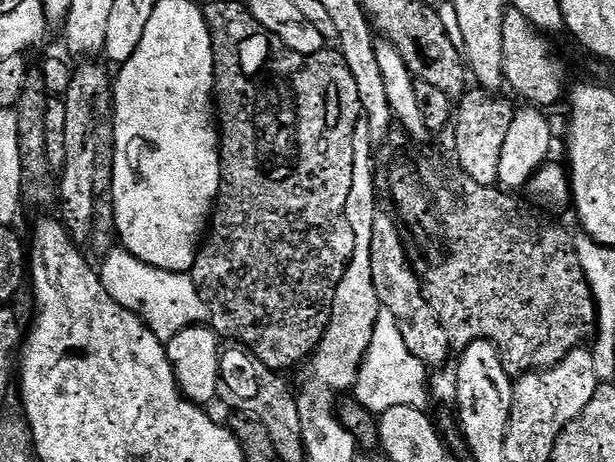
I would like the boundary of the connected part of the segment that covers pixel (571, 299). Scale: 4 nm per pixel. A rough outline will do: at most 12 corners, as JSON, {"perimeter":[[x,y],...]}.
{"perimeter":[[440,168],[374,171],[449,345],[509,376],[597,331],[573,233]]}

